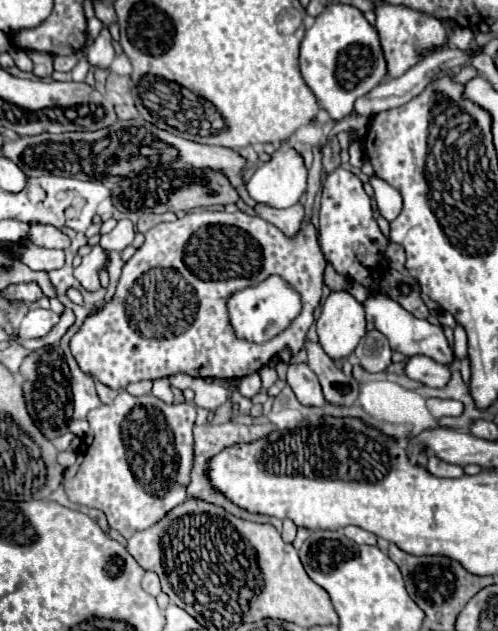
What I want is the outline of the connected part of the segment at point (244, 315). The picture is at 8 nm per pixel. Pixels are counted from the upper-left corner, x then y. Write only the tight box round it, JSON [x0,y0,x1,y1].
[228,276,300,344]

